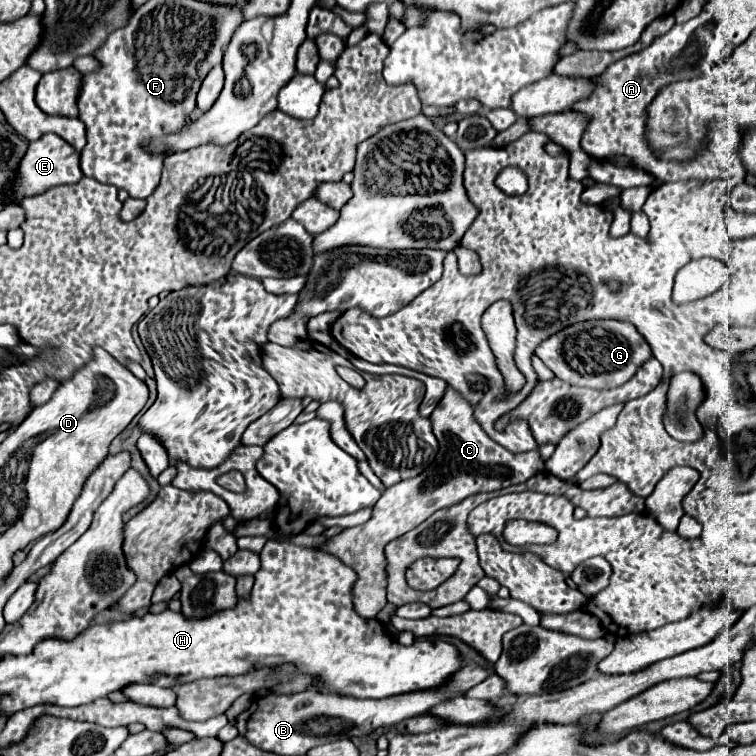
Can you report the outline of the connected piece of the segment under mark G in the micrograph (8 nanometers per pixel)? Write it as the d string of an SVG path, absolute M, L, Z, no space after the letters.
M620 321L574 323L542 341L536 349L536 355L554 371L558 379L602 391L620 387L630 381L642 363L652 357L646 341L642 341L642 337L638 337L630 325Z

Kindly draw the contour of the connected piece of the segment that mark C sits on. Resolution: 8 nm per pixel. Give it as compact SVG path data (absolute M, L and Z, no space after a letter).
M452 387L446 391L442 405L430 415L434 435L440 443L440 451L434 463L424 469L420 475L412 479L404 479L388 489L382 491L382 497L374 505L374 517L360 527L344 529L336 537L326 539L318 545L318 551L338 557L344 565L352 567L358 573L358 579L352 589L354 611L364 619L374 619L386 607L386 559L384 547L392 541L402 537L404 533L412 531L416 525L426 521L432 513L462 503L466 497L482 493L482 491L496 491L514 483L524 483L532 475L544 471L544 461L540 453L526 451L512 455L510 451L502 449L502 445L494 443L478 425L472 413L472 405L460 397Z

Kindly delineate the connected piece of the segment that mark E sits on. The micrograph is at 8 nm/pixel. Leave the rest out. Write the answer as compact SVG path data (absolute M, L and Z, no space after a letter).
M46 133L40 139L32 141L24 153L24 157L18 161L18 167L14 169L14 179L10 181L10 191L8 197L10 199L18 199L18 197L32 197L32 195L42 195L52 187L58 185L72 185L78 183L82 177L80 165L78 165L78 151L68 145L62 137L54 135L54 133Z

